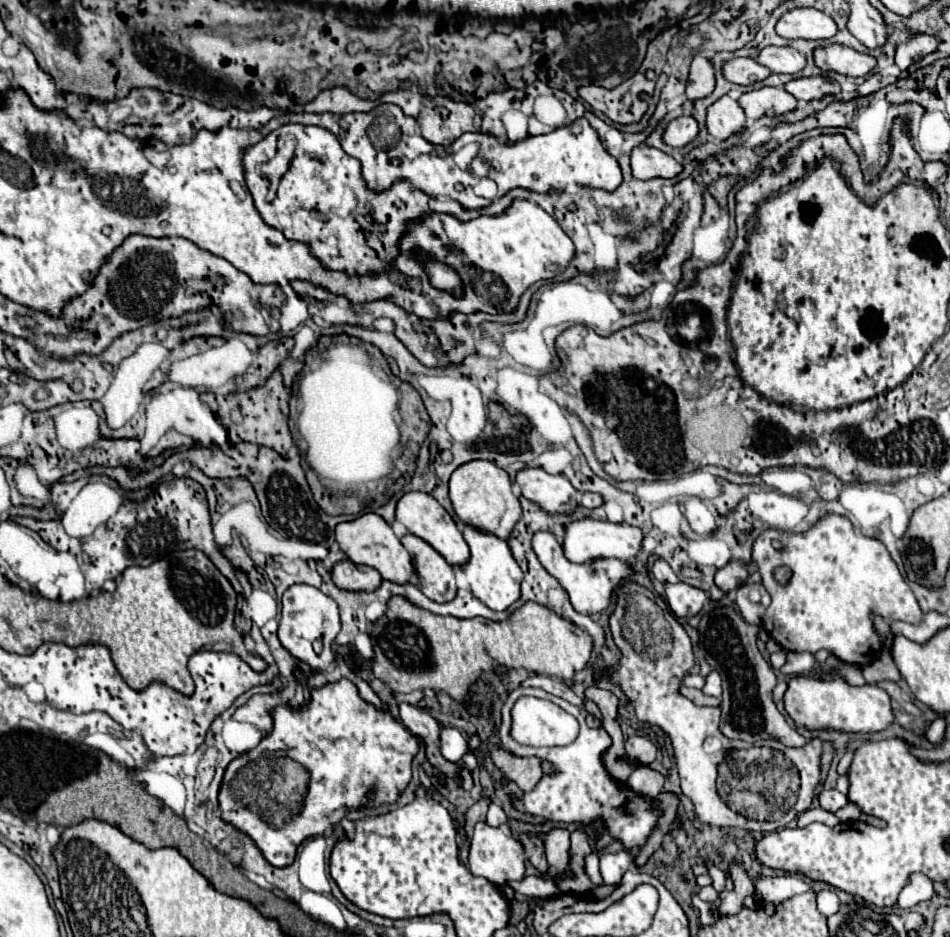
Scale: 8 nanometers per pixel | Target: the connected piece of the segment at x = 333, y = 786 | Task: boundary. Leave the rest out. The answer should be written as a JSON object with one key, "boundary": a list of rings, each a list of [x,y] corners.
{"boundary":[[[348,679],[328,683],[322,689],[312,689],[310,703],[302,709],[306,709],[306,717],[302,717],[302,721],[310,725],[310,741],[302,741],[302,745],[294,745],[294,749],[286,749],[286,753],[268,753],[268,757],[288,755],[310,771],[304,809],[292,819],[292,823],[282,829],[272,829],[258,815],[250,813],[230,797],[230,781],[242,765],[262,757],[258,749],[252,749],[250,753],[234,759],[226,767],[222,785],[218,789],[222,821],[246,833],[256,843],[264,859],[274,867],[292,865],[296,849],[304,839],[328,835],[346,817],[348,811],[394,803],[412,779],[412,759],[422,743],[402,723],[398,723],[388,709],[378,711],[366,703],[358,695],[356,685]]]}

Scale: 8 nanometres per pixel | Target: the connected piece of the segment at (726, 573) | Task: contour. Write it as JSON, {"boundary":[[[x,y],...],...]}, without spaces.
{"boundary":[[[730,561],[724,569],[718,569],[716,573],[716,587],[722,589],[724,593],[728,591],[736,591],[738,587],[742,587],[748,579],[748,571],[744,569],[744,565]]]}

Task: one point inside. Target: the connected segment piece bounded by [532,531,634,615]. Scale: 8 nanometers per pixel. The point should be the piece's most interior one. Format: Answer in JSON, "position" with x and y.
{"position":[590,586]}

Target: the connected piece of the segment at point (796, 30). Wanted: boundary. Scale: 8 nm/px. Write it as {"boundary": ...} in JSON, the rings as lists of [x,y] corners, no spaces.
{"boundary":[[[792,9],[776,25],[776,33],[784,39],[830,39],[838,33],[832,17],[818,9]]]}

